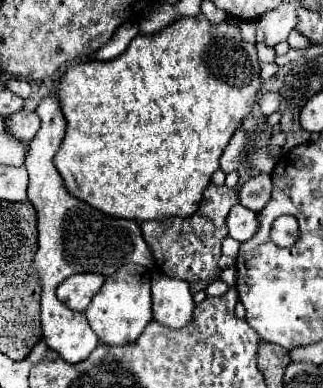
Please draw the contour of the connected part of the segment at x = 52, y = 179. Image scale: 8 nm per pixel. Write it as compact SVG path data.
M50 90L42 98L36 112L40 114L42 126L30 142L24 162L29 177L27 197L38 212L38 252L34 258L36 274L60 274L64 280L78 272L100 272L110 276L122 264L152 266L154 260L150 248L136 220L108 216L66 190L60 172L52 164L52 158L66 134L66 120L60 110L60 100L56 98L56 90Z

